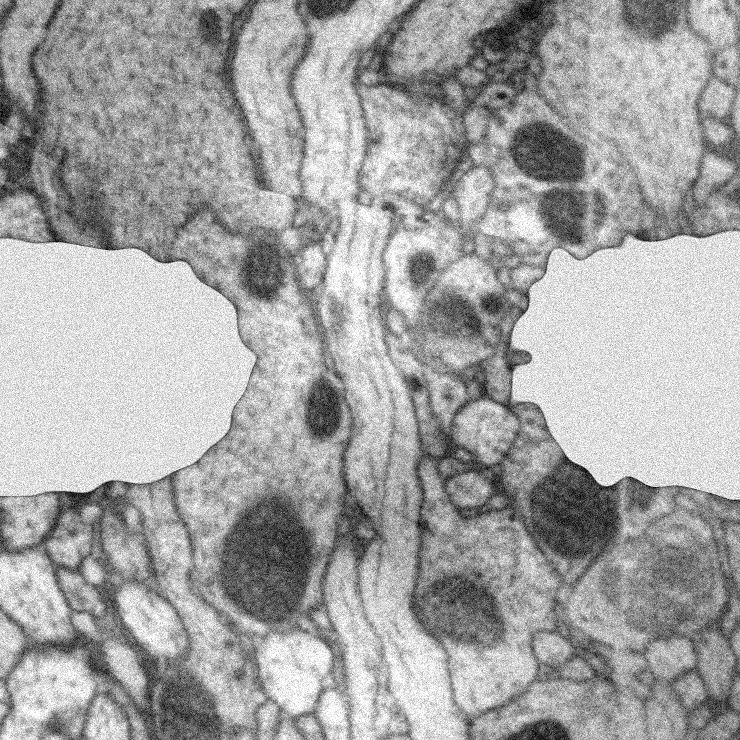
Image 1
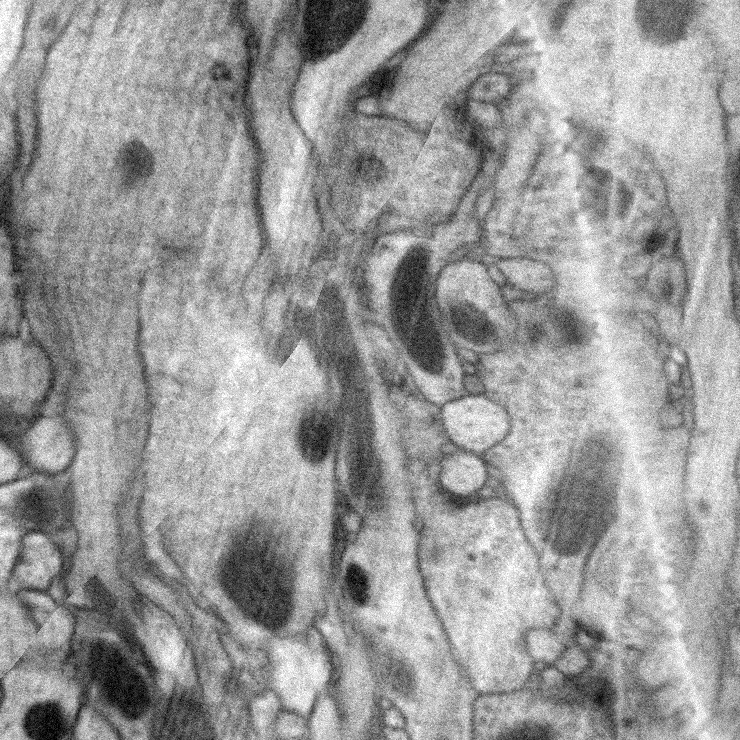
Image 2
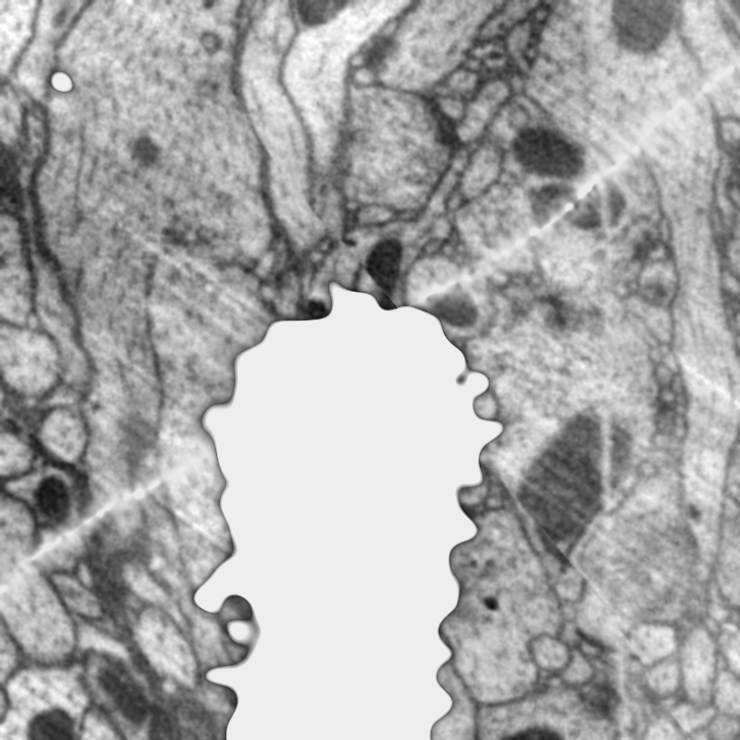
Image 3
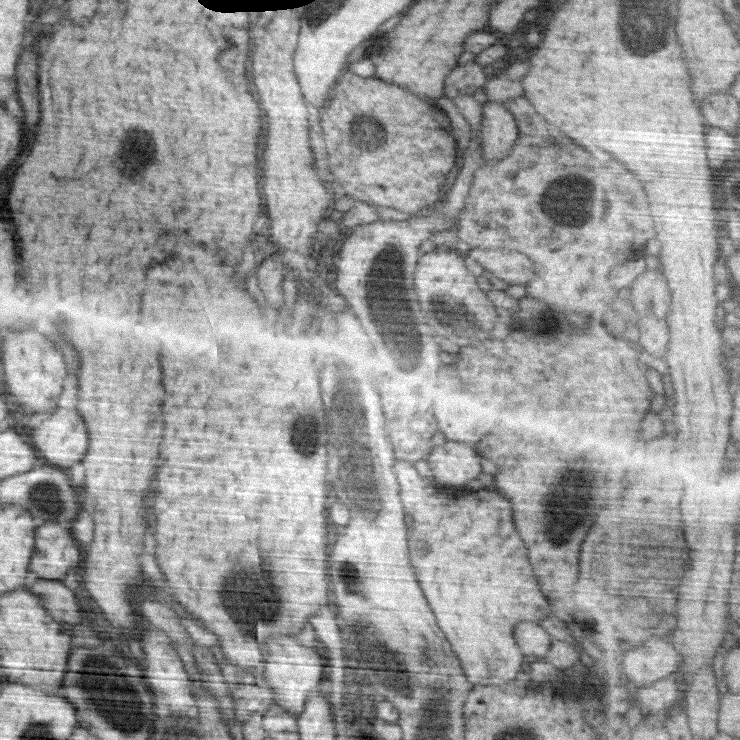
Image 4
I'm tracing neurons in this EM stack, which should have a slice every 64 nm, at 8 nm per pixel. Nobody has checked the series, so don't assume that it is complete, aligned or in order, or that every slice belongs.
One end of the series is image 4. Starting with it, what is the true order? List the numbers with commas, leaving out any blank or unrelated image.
4, 2, 3, 1

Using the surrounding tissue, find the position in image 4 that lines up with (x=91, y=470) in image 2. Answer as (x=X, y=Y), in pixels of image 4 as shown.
(x=109, y=460)

